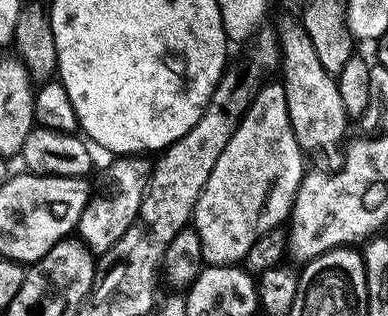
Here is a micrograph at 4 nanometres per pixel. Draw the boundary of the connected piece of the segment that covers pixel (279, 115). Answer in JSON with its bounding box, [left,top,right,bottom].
[193,82,305,266]

